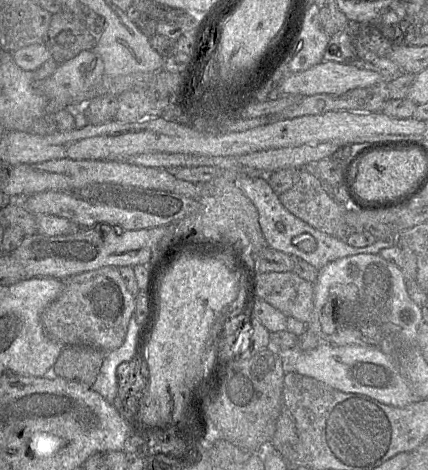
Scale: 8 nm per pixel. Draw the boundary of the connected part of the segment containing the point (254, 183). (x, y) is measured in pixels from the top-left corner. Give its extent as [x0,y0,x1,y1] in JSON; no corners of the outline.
[235,174,396,270]

